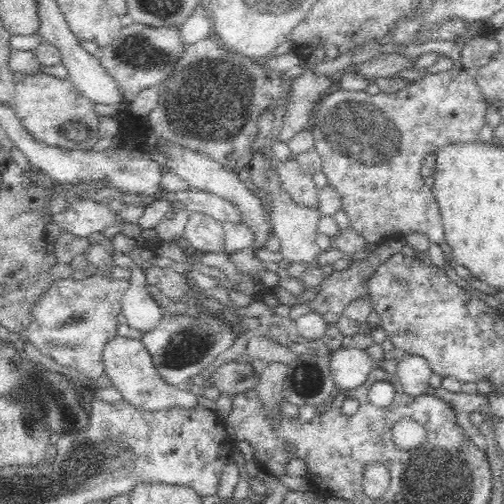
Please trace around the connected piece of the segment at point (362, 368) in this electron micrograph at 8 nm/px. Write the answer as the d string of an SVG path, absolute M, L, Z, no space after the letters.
M340 346L330 352L330 368L338 390L352 390L364 384L372 366L370 352L358 346Z

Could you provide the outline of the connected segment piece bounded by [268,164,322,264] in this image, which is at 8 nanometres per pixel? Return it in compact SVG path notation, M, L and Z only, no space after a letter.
M274 164L268 172L268 180L270 180L270 192L276 200L274 208L270 208L270 214L272 214L272 222L274 222L274 234L276 238L280 240L280 258L286 258L290 264L308 264L312 262L314 258L318 258L318 254L322 254L322 250L318 248L316 244L316 238L320 234L320 212L316 208L306 208L306 206L300 206L300 204L294 204L286 194L284 190L278 188L278 180L274 176Z

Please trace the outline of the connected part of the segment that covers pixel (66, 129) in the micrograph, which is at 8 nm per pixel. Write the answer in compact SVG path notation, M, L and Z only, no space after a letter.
M26 74L24 80L16 82L14 96L14 112L20 124L28 130L28 134L46 146L64 148L64 150L92 150L92 146L100 140L98 124L100 116L94 108L96 104L88 100L70 78L56 78L50 74Z

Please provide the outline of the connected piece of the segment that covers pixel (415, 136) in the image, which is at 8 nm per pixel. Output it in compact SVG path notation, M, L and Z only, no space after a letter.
M444 70L444 72L436 72L436 74L430 74L428 78L416 82L416 84L406 84L400 92L396 94L376 94L376 96L370 96L366 92L354 92L354 90L342 90L342 88L334 88L330 92L326 92L314 106L314 112L312 112L312 120L310 120L310 132L312 132L312 138L314 138L314 148L318 150L318 156L322 160L322 174L324 178L328 180L328 188L334 188L336 194L340 196L340 208L342 212L348 216L350 224L352 224L352 230L362 238L366 240L366 244L382 244L386 240L392 240L392 238L406 238L410 234L422 234L426 236L428 240L432 240L432 244L442 244L446 240L446 230L444 230L444 222L442 222L442 212L440 212L440 206L436 202L436 198L432 196L432 188L430 186L424 186L424 178L420 176L420 168L424 164L424 156L432 154L436 150L436 146L448 142L448 140L476 140L480 138L480 128L486 124L484 122L484 116L486 116L486 110L488 110L488 98L480 86L480 82L476 80L474 74L470 72L462 72L462 70Z

